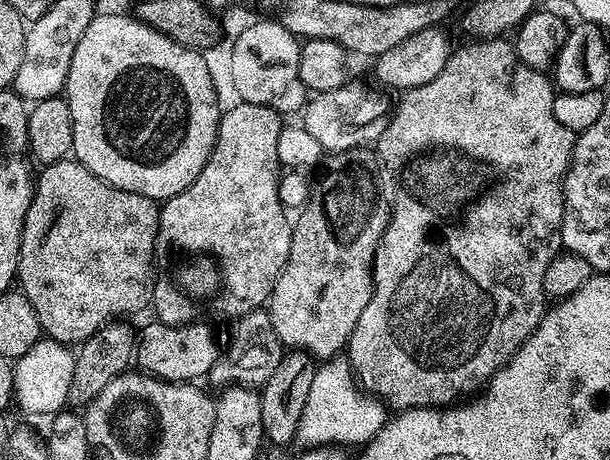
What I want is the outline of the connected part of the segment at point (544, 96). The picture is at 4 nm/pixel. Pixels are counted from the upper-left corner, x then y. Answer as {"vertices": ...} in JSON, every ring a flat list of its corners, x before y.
{"vertices":[[495,37,471,44,459,51,457,48,444,69,440,69,440,73,436,73,436,77,432,77,428,85,416,85,397,96,398,103,396,99,392,114,386,120,384,133,376,144,376,167,377,170,378,167,382,170,380,183,384,188,384,198,390,205,390,220,374,254,374,288,368,305,364,305,364,313,360,313,360,321,356,321,356,329,352,329,348,358,358,387,387,408,395,407,394,411,398,413,418,408,445,409,481,392,490,379,518,354,535,329,542,324,542,317,548,310,544,275,563,250,562,222,566,212,564,184,574,160,576,133,572,129,564,129,564,125,556,121,556,113,552,113,555,84,543,72,521,63,514,52,513,42,505,38]]}

